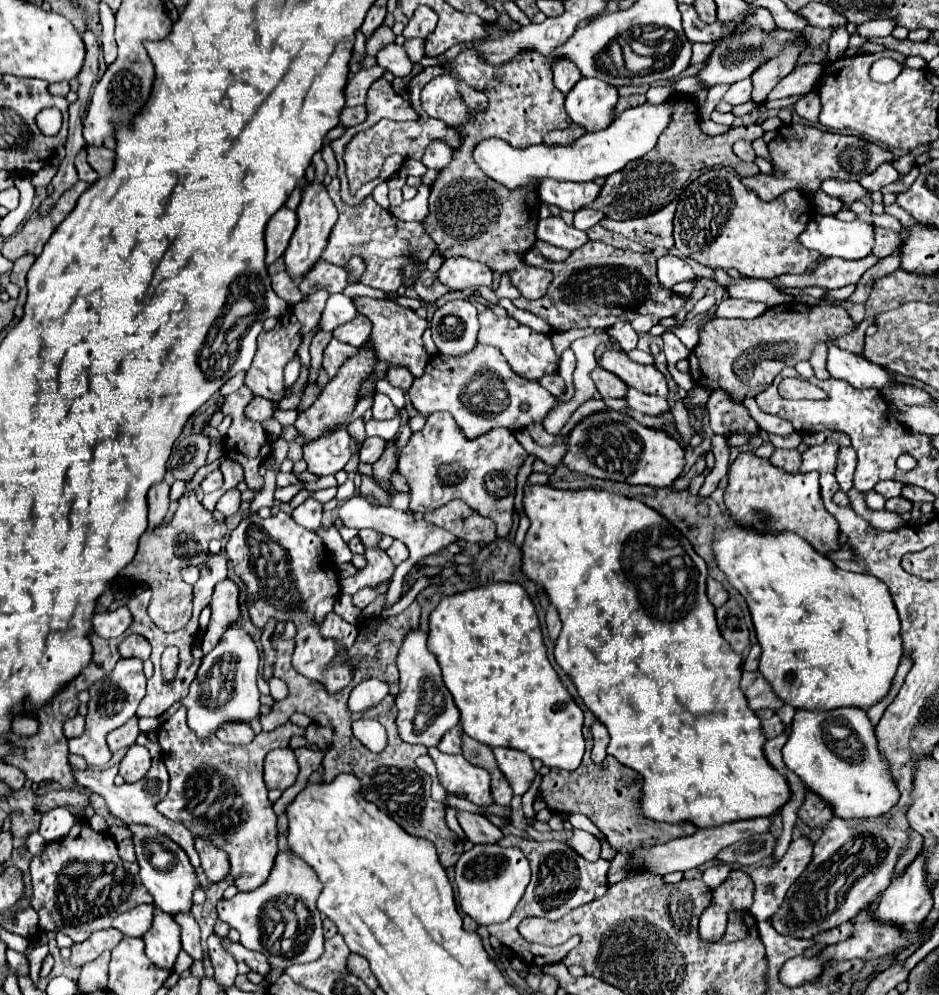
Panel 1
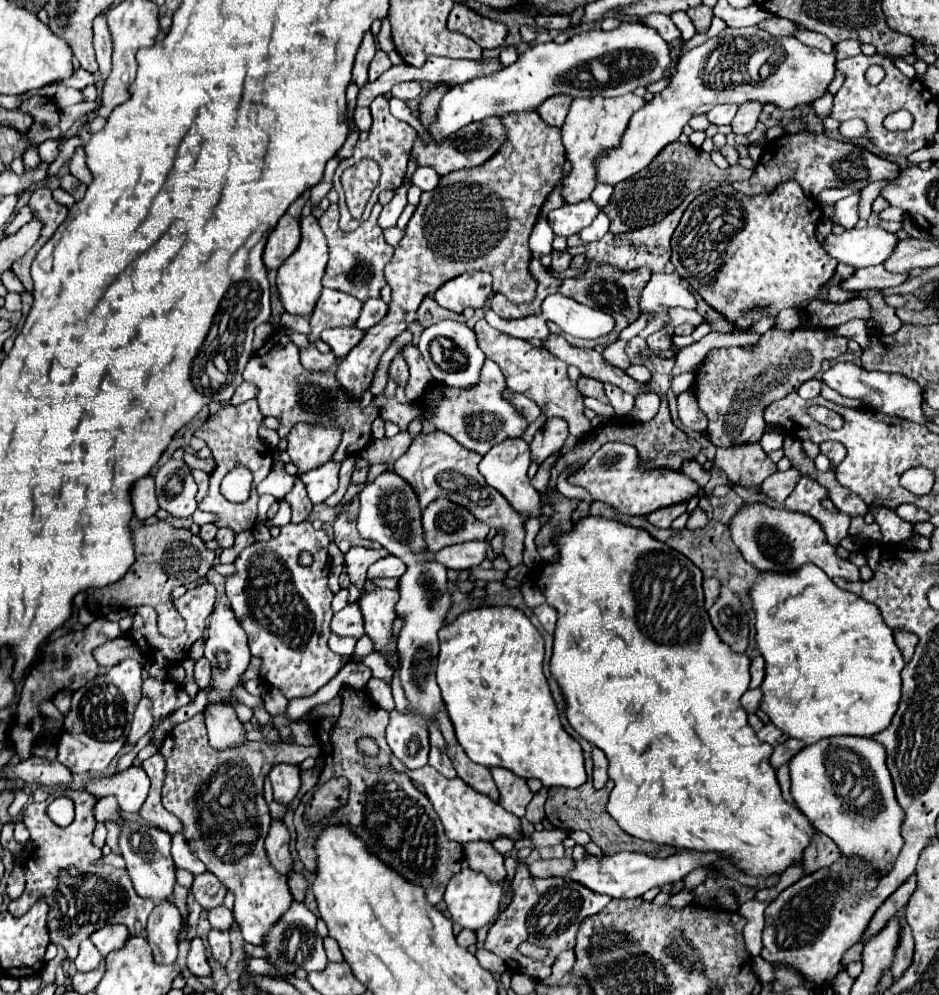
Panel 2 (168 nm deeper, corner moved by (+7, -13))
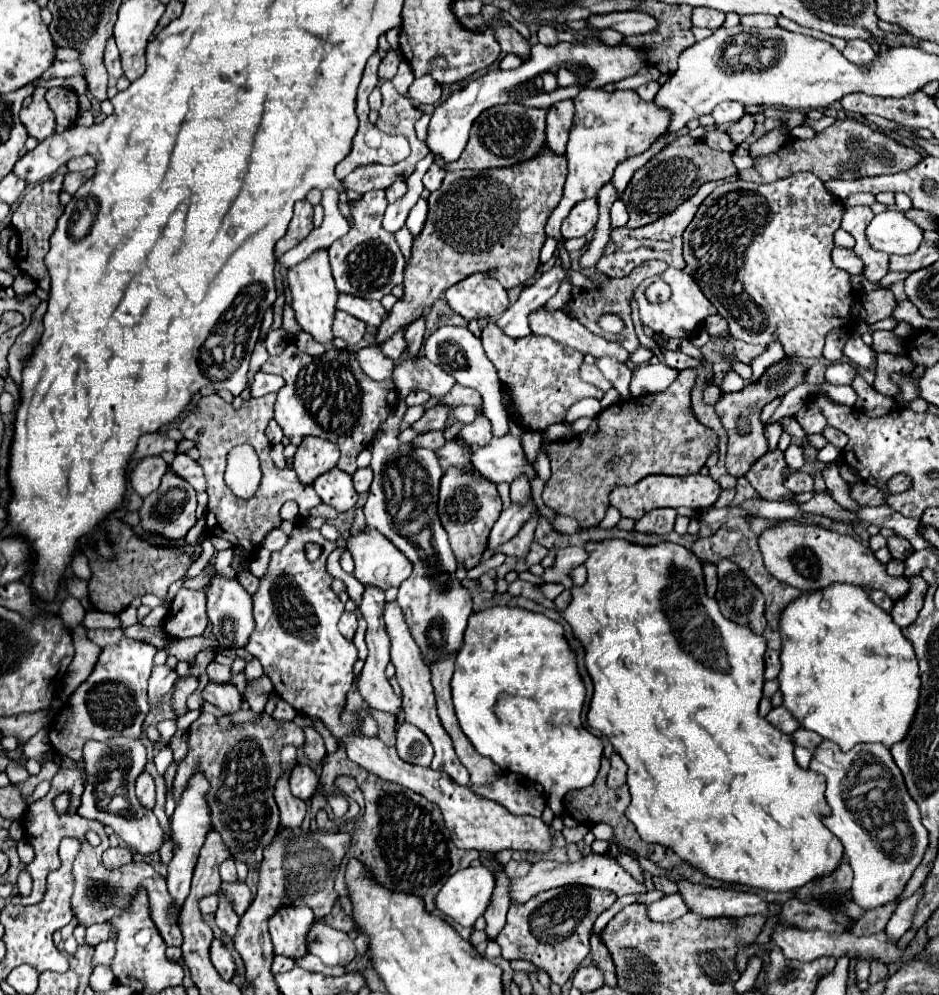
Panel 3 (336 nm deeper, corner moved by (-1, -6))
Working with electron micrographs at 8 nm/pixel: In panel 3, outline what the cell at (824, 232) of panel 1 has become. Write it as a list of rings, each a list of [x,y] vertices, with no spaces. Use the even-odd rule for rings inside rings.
[[[887,210],[871,220],[867,238],[875,250],[887,254],[913,254],[923,242],[923,230],[903,212]]]

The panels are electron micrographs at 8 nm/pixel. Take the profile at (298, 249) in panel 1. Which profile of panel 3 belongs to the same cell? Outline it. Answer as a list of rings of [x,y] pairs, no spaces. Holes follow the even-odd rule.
[[[317,250],[313,252],[307,260],[303,260],[301,264],[297,264],[295,268],[289,270],[287,274],[289,286],[291,286],[291,294],[293,294],[293,310],[295,310],[295,318],[301,326],[303,332],[309,332],[313,336],[315,342],[319,344],[329,344],[333,340],[333,332],[331,332],[331,324],[333,324],[333,316],[335,316],[335,302],[337,302],[337,288],[331,276],[331,268],[329,268],[329,256],[327,250]]]

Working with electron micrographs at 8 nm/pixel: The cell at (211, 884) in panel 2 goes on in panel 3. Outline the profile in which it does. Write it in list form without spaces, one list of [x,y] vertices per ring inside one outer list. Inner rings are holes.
[[[223,882],[223,886],[221,886],[221,888],[225,890],[227,898],[233,902],[235,912],[237,912],[239,916],[243,916],[243,914],[245,914],[245,910],[249,908],[249,904],[253,902],[253,900],[251,900],[251,898],[253,898],[253,894],[251,894],[249,886],[247,886],[247,884],[243,884],[243,882],[235,882],[235,884],[227,884],[227,882]]]

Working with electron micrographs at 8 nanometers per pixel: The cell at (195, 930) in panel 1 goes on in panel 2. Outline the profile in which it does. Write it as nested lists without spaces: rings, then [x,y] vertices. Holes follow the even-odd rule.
[[[193,937],[189,941],[189,953],[187,953],[187,967],[193,975],[197,977],[203,977],[203,975],[209,975],[211,969],[209,969],[209,963],[207,963],[207,955],[205,955],[205,945],[199,937]]]

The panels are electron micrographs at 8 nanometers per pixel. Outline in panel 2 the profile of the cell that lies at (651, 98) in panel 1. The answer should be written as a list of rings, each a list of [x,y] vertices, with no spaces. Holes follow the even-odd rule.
[[[633,93],[615,97],[615,99],[603,99],[599,95],[595,97],[583,97],[583,99],[573,99],[569,115],[561,127],[563,131],[563,145],[569,161],[573,163],[573,169],[569,177],[563,181],[563,199],[567,203],[579,203],[589,199],[593,187],[595,187],[595,169],[593,169],[593,159],[597,153],[605,149],[613,149],[619,145],[619,137],[625,131],[629,117],[635,111],[645,105],[643,97],[637,97]]]

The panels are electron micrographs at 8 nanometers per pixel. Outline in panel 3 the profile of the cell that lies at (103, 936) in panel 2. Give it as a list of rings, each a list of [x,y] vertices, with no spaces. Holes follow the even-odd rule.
[[[111,922],[93,924],[93,926],[89,926],[87,932],[85,932],[85,942],[87,942],[87,946],[97,946],[99,942],[107,940],[109,936],[115,936],[115,930],[113,930]]]

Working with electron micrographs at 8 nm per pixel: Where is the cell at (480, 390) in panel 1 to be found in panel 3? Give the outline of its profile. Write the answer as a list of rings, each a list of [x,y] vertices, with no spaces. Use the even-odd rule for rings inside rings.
[[[477,414],[477,420],[473,424],[465,424],[463,430],[459,432],[461,438],[465,438],[469,444],[487,444],[493,436],[491,436],[491,422],[487,416]]]

